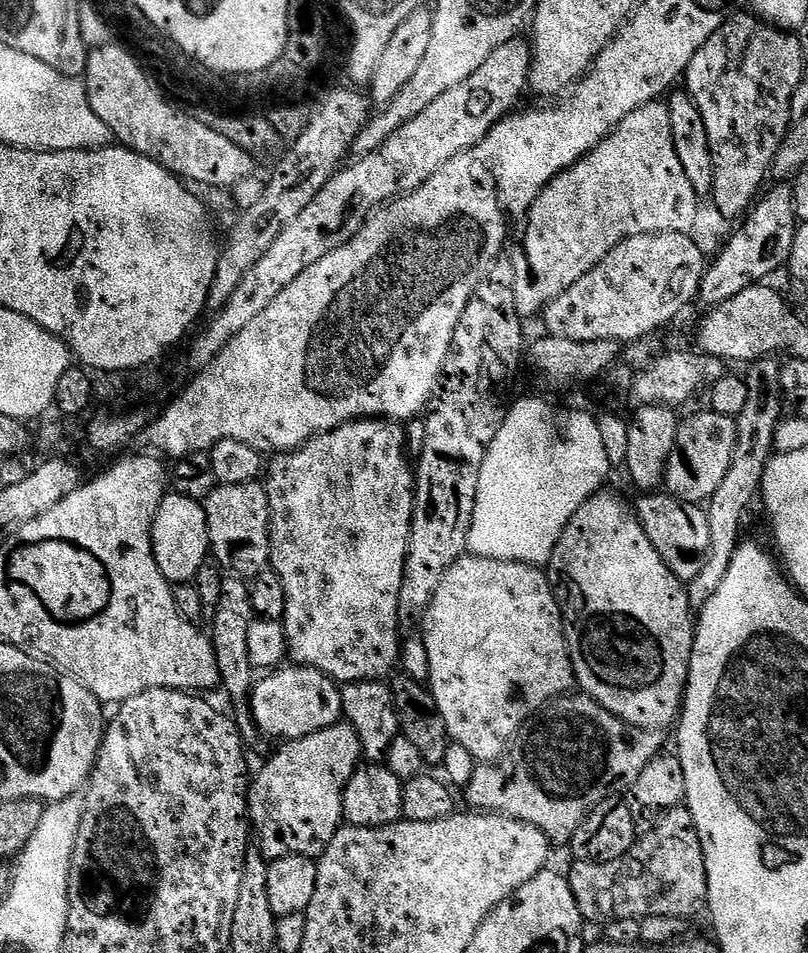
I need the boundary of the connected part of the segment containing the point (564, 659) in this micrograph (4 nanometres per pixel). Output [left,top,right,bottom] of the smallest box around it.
[422,554,574,762]

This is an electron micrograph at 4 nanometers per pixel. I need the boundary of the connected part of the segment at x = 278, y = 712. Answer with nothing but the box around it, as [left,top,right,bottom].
[257,665,344,740]

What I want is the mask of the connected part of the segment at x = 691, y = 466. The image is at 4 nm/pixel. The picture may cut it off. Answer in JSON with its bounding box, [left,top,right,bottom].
[666,411,732,504]

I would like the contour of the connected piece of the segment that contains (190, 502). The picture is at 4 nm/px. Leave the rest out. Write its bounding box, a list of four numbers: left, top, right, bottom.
[152,495,210,585]

